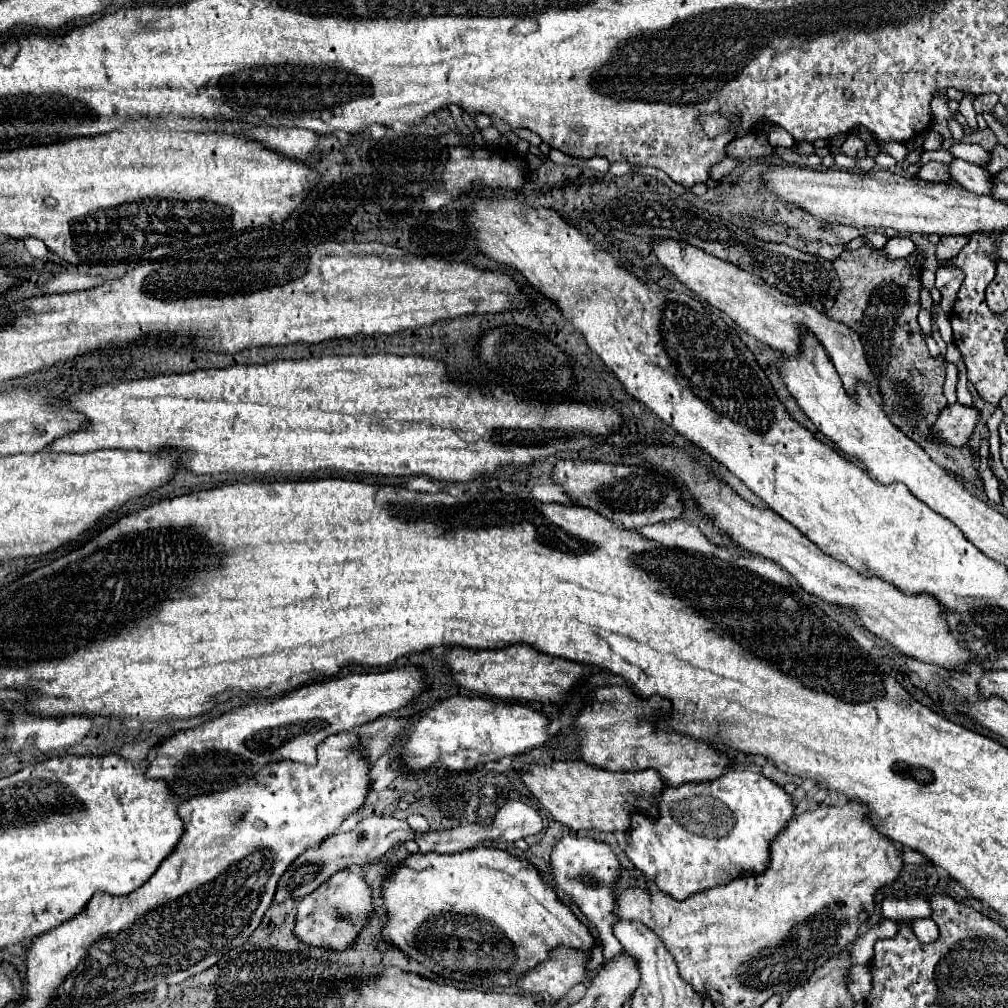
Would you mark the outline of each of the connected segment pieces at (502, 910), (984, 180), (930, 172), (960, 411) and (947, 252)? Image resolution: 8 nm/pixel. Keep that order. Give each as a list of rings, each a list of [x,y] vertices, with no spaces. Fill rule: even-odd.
[[[475,846],[471,850],[465,852],[457,852],[457,854],[437,854],[437,852],[429,852],[429,854],[413,854],[407,860],[403,860],[393,874],[385,880],[383,884],[383,900],[385,900],[385,908],[389,912],[389,920],[387,926],[383,928],[385,938],[389,938],[397,948],[401,948],[403,952],[407,952],[411,958],[415,958],[417,962],[421,962],[425,968],[433,970],[439,978],[449,978],[449,980],[461,980],[461,982],[471,982],[475,986],[483,986],[483,988],[493,988],[493,986],[513,986],[517,984],[517,978],[523,976],[527,970],[535,968],[537,964],[549,960],[551,952],[557,946],[565,946],[565,948],[575,948],[579,952],[591,954],[593,946],[595,946],[595,938],[591,936],[591,932],[587,930],[587,926],[583,922],[579,922],[579,918],[571,912],[571,908],[561,902],[555,896],[555,890],[541,878],[539,870],[521,858],[511,856],[505,850],[499,848],[487,848],[487,846]]]
[[[953,160],[951,162],[951,178],[969,192],[991,196],[995,176],[989,174],[981,166],[973,166],[973,164],[963,162],[963,160]]]
[[[927,162],[921,170],[919,170],[919,178],[927,180],[927,182],[949,182],[949,166],[943,162]]]
[[[951,404],[939,414],[931,434],[933,438],[939,438],[943,442],[949,442],[951,446],[961,448],[969,442],[969,436],[973,434],[977,422],[979,422],[979,412],[973,406],[967,408],[963,404]]]
[[[941,236],[939,244],[937,244],[939,262],[955,258],[961,252],[961,248],[965,246],[967,240],[969,240],[969,236]]]

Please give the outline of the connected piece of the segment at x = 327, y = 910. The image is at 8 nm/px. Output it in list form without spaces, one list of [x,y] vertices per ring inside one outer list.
[[[341,870],[335,876],[331,876],[325,884],[321,884],[315,892],[301,898],[297,906],[293,934],[305,946],[341,952],[357,942],[359,932],[367,926],[371,914],[373,904],[371,904],[371,888],[367,886],[367,882],[355,872]]]

